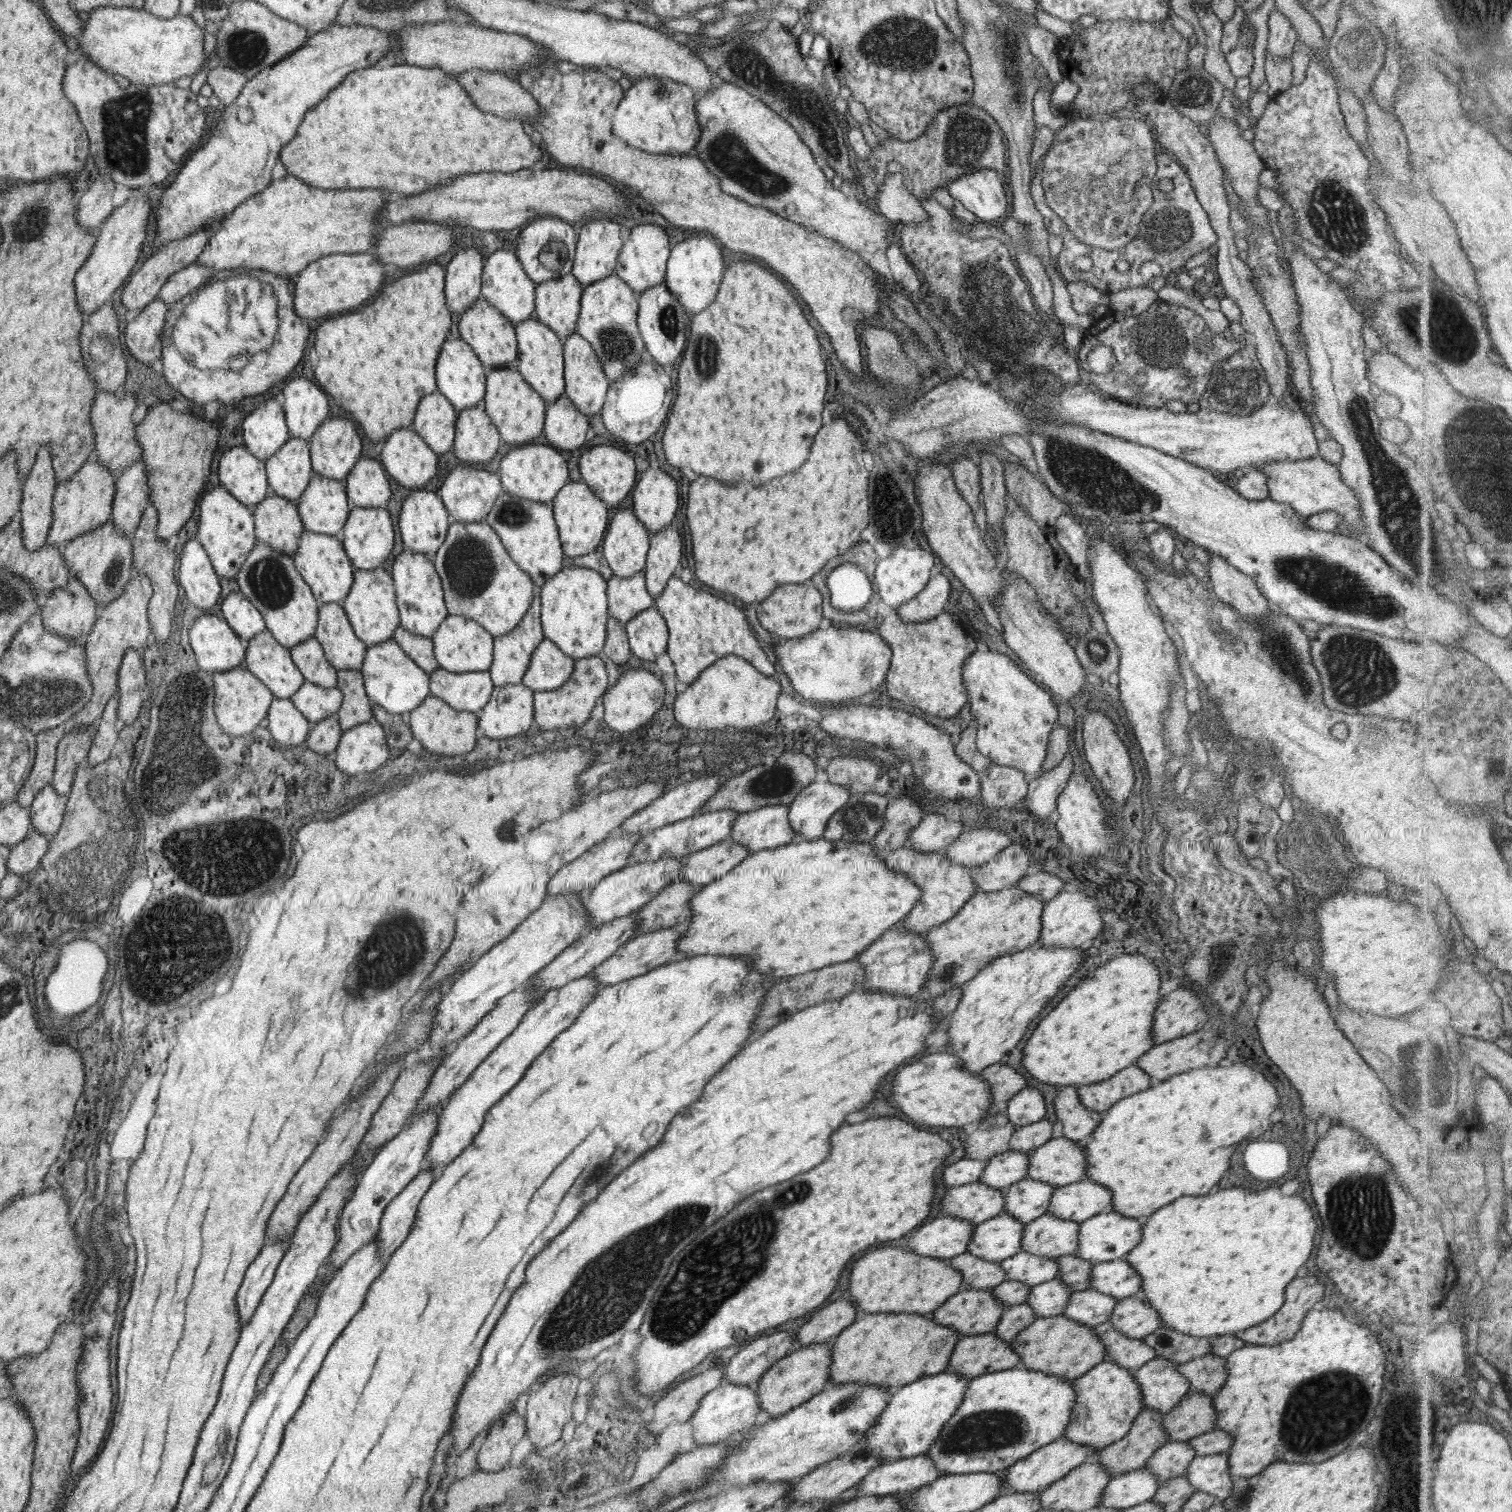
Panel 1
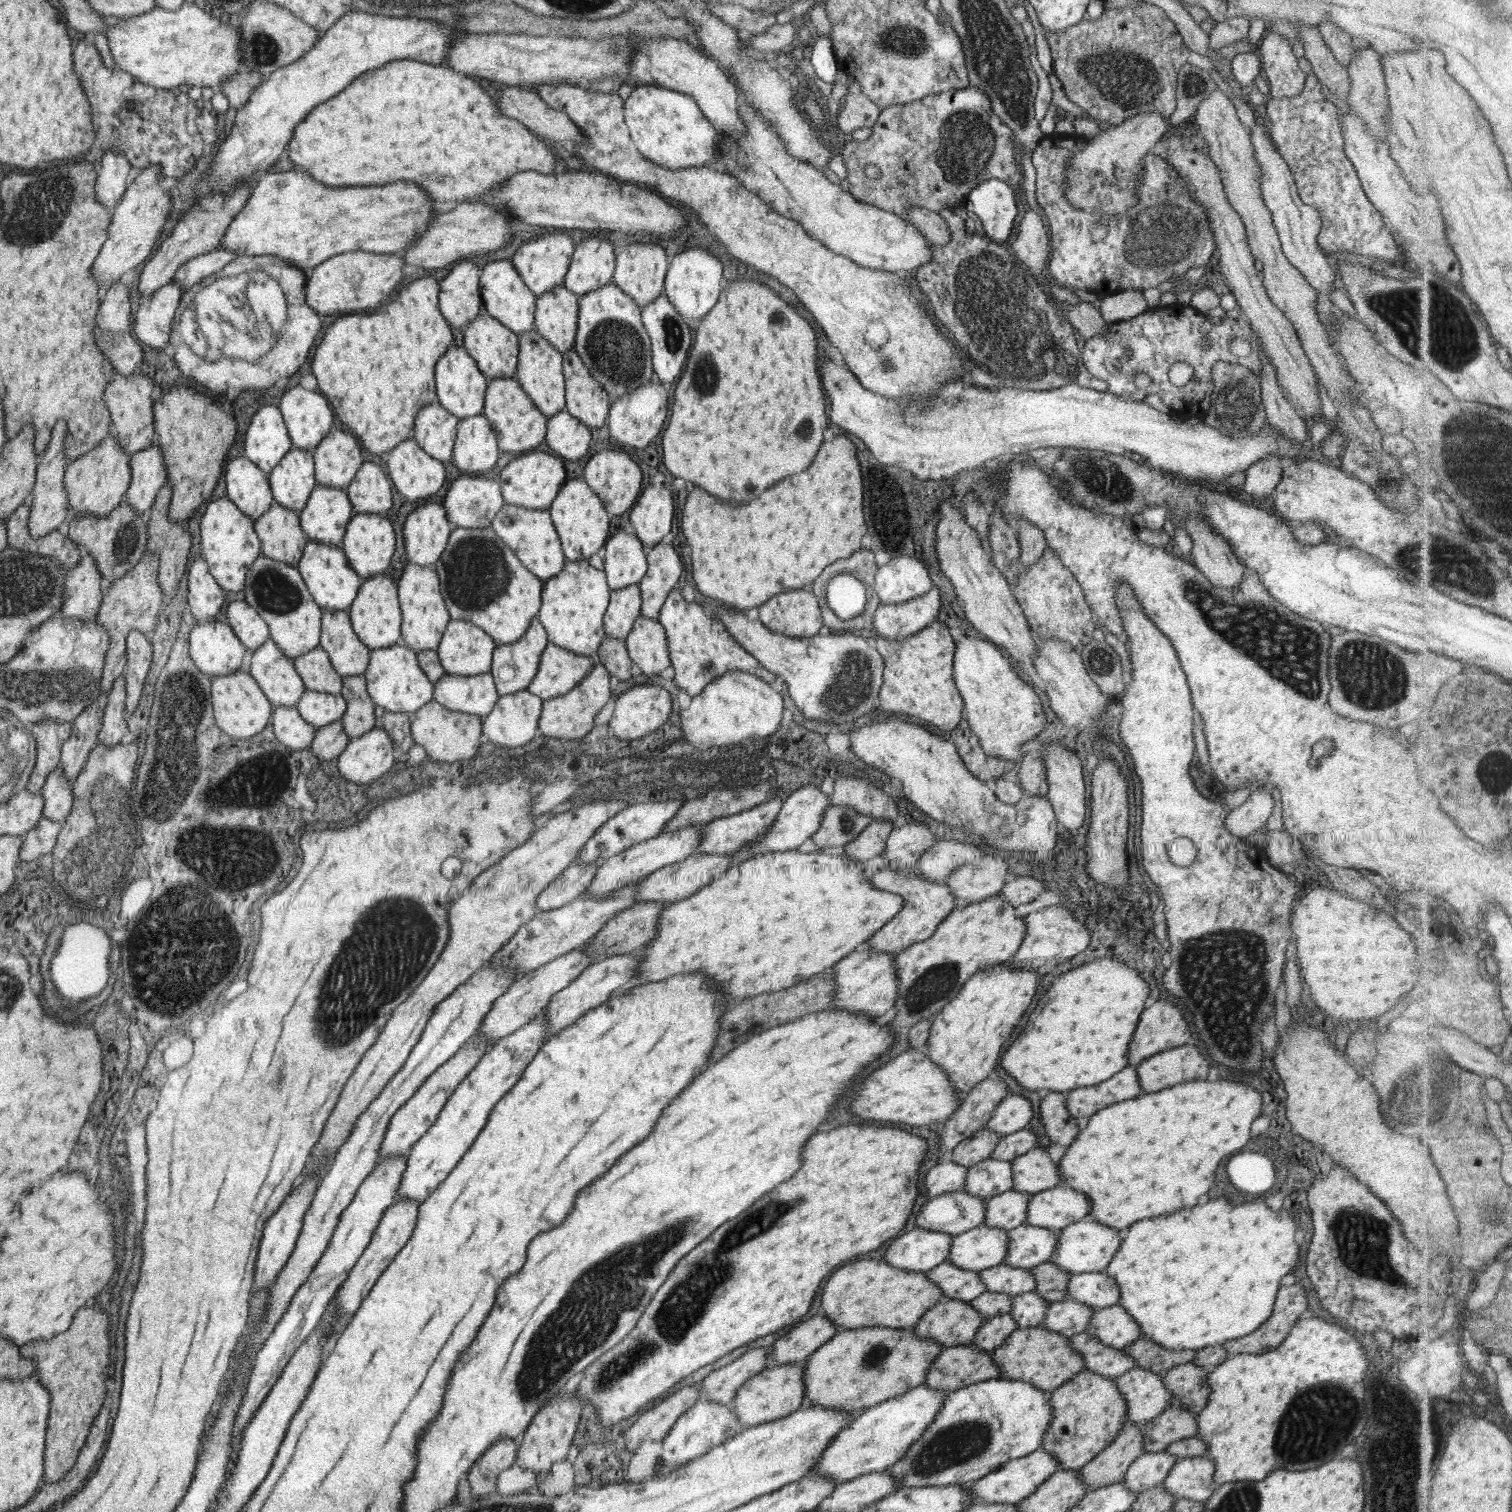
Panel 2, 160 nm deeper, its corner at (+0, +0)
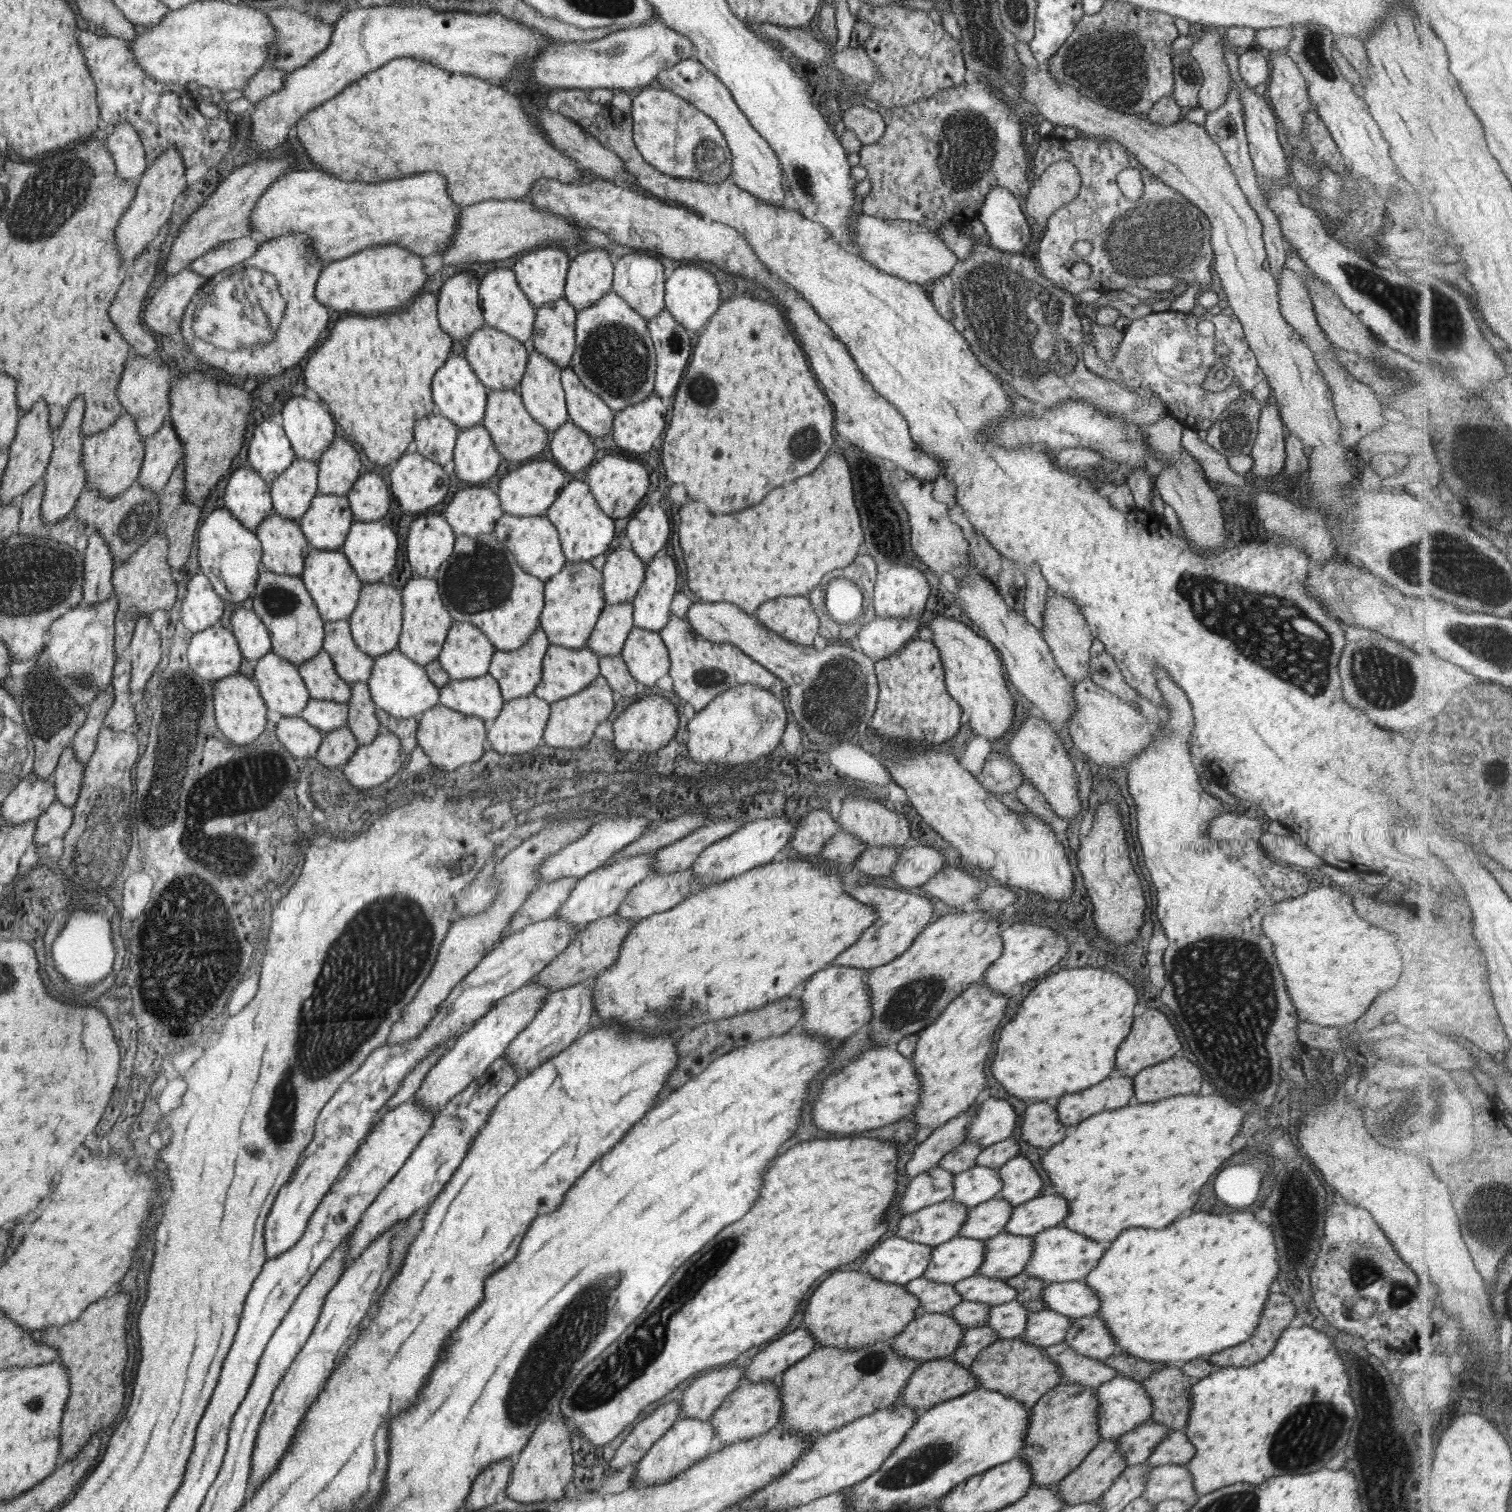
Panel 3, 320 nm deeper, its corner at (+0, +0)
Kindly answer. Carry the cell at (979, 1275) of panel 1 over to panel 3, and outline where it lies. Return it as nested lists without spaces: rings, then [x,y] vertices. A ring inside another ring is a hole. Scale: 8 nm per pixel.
[[[924,1276],[910,1280],[904,1289],[919,1301],[918,1312],[949,1313],[962,1300],[953,1284],[929,1282]]]

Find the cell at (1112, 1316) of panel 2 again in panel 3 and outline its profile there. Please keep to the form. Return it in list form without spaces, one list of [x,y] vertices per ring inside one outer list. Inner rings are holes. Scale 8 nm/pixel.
[[[1098,1313],[1070,1319],[1062,1342],[1081,1356],[1093,1360],[1103,1360],[1117,1352],[1114,1338]]]

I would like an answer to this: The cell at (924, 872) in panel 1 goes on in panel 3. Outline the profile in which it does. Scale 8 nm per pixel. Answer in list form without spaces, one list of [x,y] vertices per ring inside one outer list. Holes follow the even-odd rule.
[[[867,881],[866,884],[863,883],[863,888],[855,886],[850,897],[871,907],[877,918],[865,932],[859,935],[852,946],[843,950],[830,962],[833,966],[852,966],[868,970],[892,961],[913,944],[914,938],[931,920],[932,907],[929,900],[912,894],[910,890],[901,891],[880,885],[875,886],[873,881]]]

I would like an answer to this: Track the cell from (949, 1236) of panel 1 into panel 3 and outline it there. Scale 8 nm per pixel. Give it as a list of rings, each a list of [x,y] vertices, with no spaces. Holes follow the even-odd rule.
[[[893,1236],[879,1241],[865,1253],[861,1271],[883,1282],[906,1285],[922,1276],[931,1249],[931,1246]]]

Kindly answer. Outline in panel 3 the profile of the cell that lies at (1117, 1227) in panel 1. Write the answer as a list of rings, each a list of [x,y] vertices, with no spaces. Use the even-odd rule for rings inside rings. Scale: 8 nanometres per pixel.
[[[1060,1224],[1055,1225],[1042,1230],[1033,1237],[1033,1249],[1030,1250],[1030,1257],[1025,1263],[1023,1271],[1027,1276],[1042,1280],[1047,1285],[1080,1280],[1097,1264],[1106,1248],[1105,1243],[1087,1239],[1087,1237],[1077,1234],[1075,1230],[1069,1230]]]

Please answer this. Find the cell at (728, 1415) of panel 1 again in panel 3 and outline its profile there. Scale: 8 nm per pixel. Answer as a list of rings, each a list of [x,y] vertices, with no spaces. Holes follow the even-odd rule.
[[[678,1418],[661,1438],[658,1438],[648,1452],[641,1458],[635,1470],[635,1484],[651,1486],[673,1480],[677,1474],[689,1469],[689,1466],[701,1461],[715,1448],[715,1431],[708,1421]]]

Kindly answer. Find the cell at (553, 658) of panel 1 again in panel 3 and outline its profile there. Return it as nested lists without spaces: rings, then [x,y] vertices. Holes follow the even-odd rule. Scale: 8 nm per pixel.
[[[549,644],[543,660],[543,673],[540,682],[537,683],[532,694],[551,704],[579,693],[599,675],[598,657],[588,648],[566,649],[562,646]]]

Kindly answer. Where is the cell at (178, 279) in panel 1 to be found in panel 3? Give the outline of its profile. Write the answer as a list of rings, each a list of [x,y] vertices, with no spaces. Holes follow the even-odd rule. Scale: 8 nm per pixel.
[[[251,236],[225,241],[217,245],[215,249],[209,249],[195,261],[191,261],[189,269],[209,279],[223,270],[231,271],[239,267],[241,262],[252,256],[256,247],[257,242]]]

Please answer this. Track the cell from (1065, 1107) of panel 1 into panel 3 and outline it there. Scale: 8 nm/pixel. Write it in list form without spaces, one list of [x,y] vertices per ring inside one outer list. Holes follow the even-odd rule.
[[[1050,1100],[1027,1106],[1019,1122],[1021,1140],[1034,1147],[1037,1153],[1056,1145],[1069,1130],[1058,1121],[1053,1104],[1055,1101]]]

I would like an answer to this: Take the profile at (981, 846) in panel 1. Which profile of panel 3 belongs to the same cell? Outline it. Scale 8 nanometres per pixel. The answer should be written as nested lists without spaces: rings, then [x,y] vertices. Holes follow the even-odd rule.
[[[931,844],[911,848],[906,845],[898,854],[888,874],[891,882],[896,886],[903,886],[906,890],[919,887],[949,863],[947,858],[941,854],[943,852],[933,850]]]

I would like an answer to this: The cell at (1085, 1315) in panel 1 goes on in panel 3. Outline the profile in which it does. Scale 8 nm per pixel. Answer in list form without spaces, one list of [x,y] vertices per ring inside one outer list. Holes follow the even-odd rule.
[[[1044,1308],[1027,1315],[1024,1329],[1017,1337],[1027,1344],[1042,1346],[1042,1348],[1053,1346],[1062,1342],[1069,1323],[1068,1316],[1061,1316]]]

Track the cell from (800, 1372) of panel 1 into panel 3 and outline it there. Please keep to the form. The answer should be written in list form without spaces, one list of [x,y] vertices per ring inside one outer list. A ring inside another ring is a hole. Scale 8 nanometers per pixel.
[[[776,1381],[741,1383],[736,1390],[727,1395],[708,1420],[715,1431],[715,1448],[763,1435],[780,1422],[781,1397],[779,1397],[779,1384]]]

